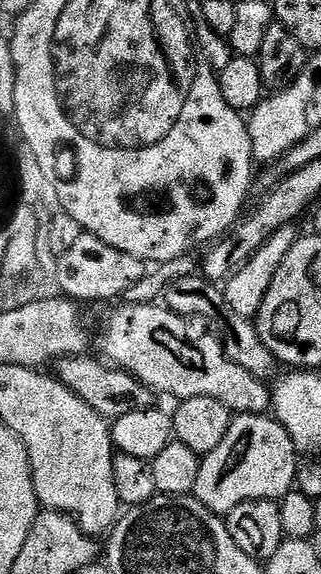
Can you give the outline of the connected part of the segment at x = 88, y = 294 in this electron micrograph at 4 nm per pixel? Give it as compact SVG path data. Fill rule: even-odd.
M80 234L69 245L69 249L63 255L58 256L59 268L55 271L55 279L66 298L76 304L103 303L106 299L115 299L126 296L127 291L141 277L141 260L129 253L121 253L121 249L113 249L105 245L95 235Z

